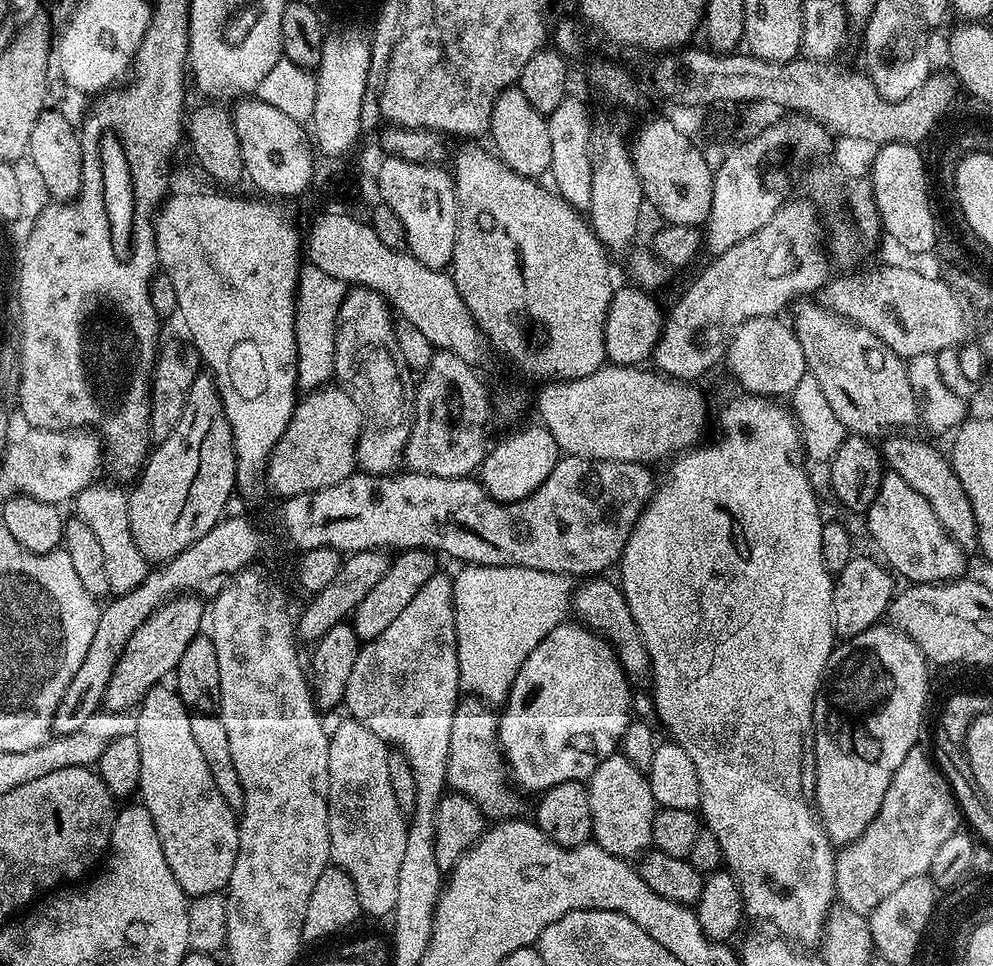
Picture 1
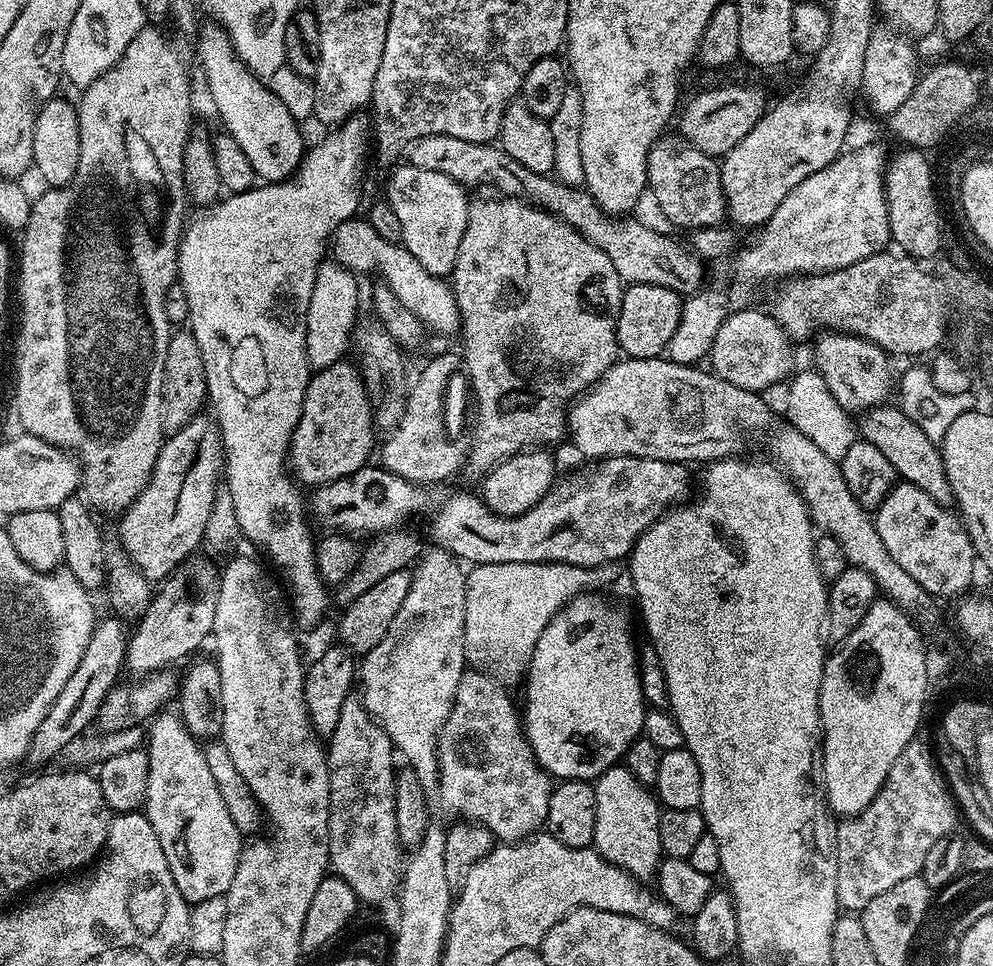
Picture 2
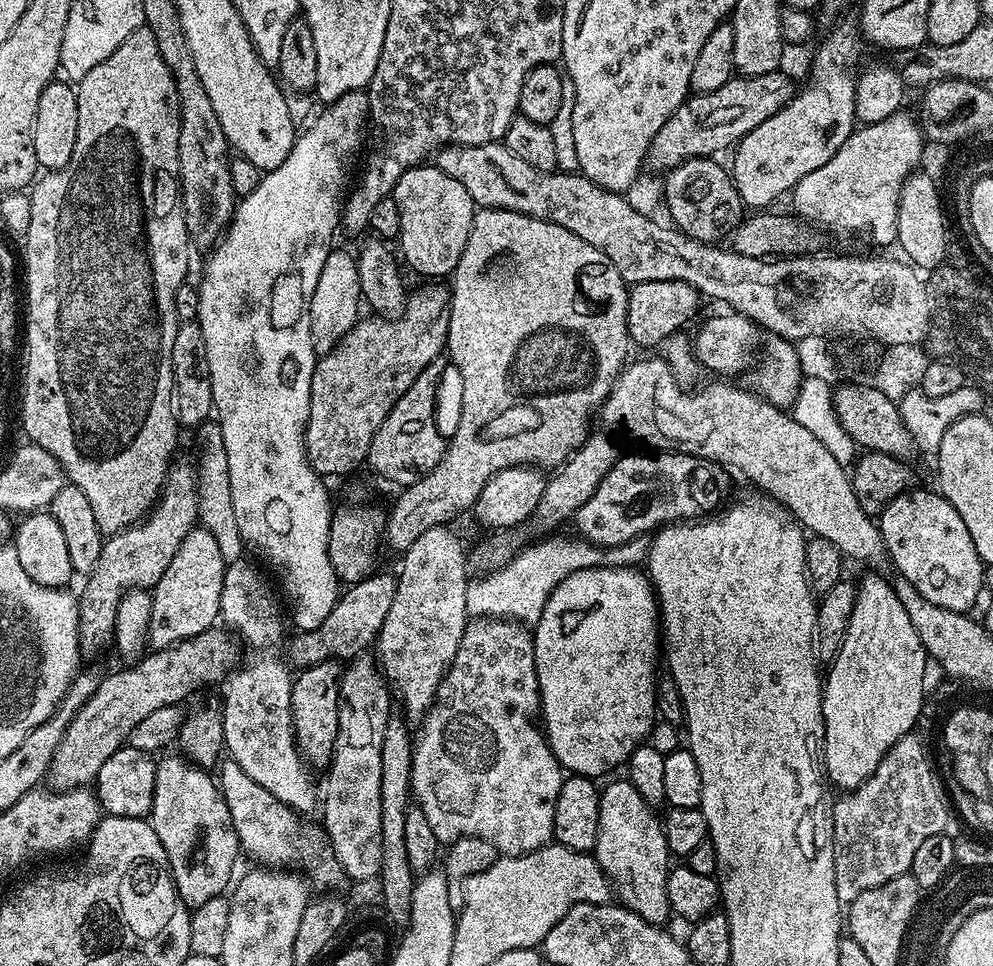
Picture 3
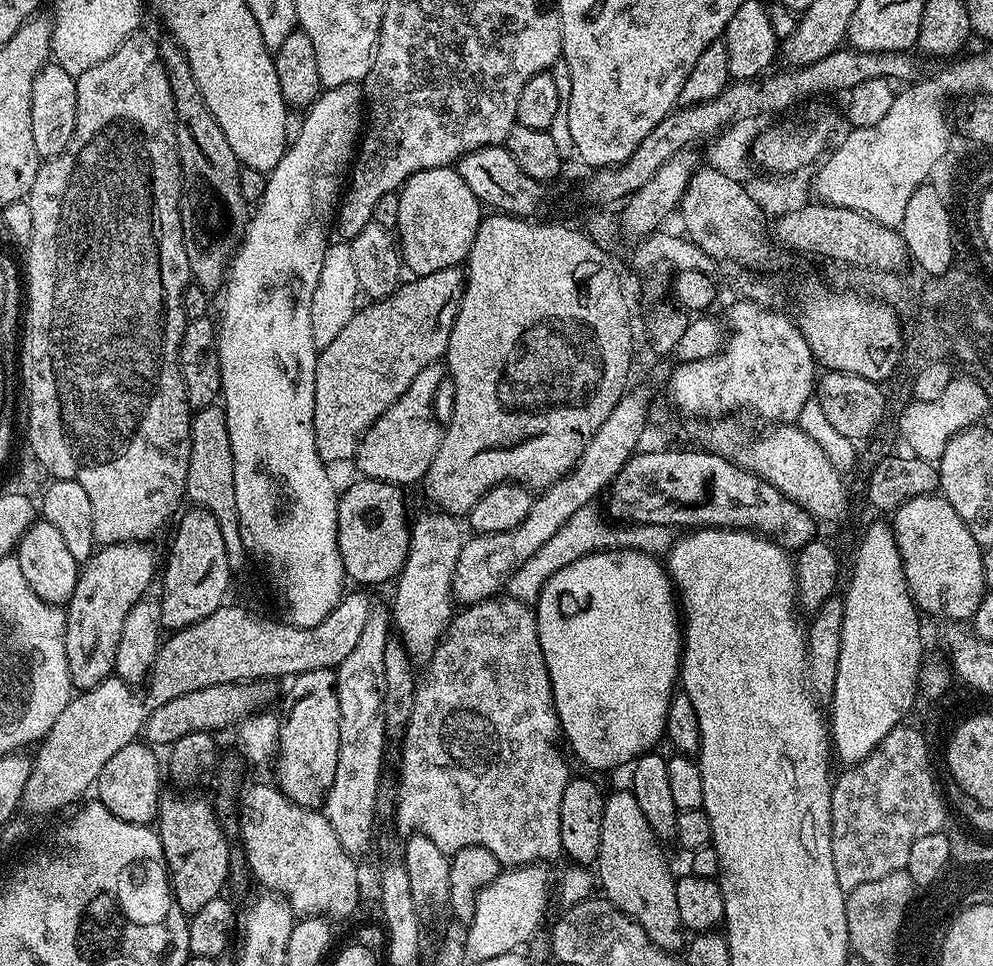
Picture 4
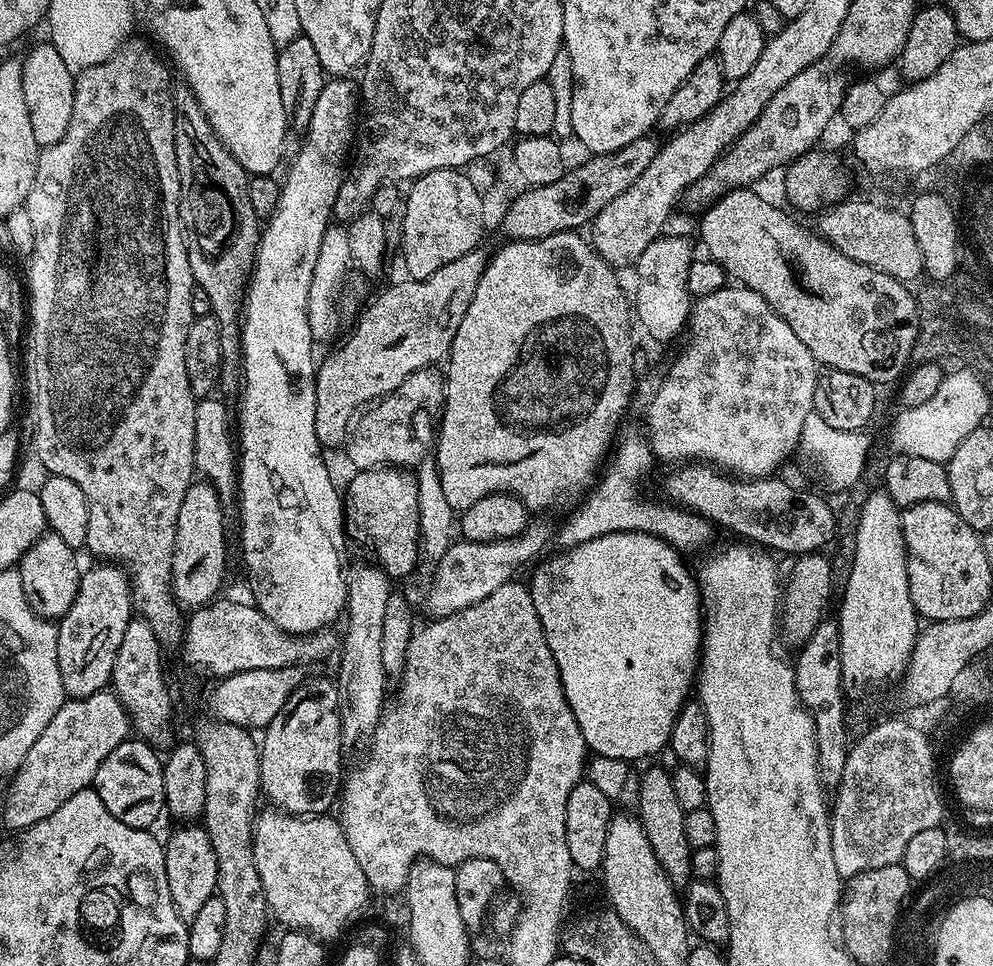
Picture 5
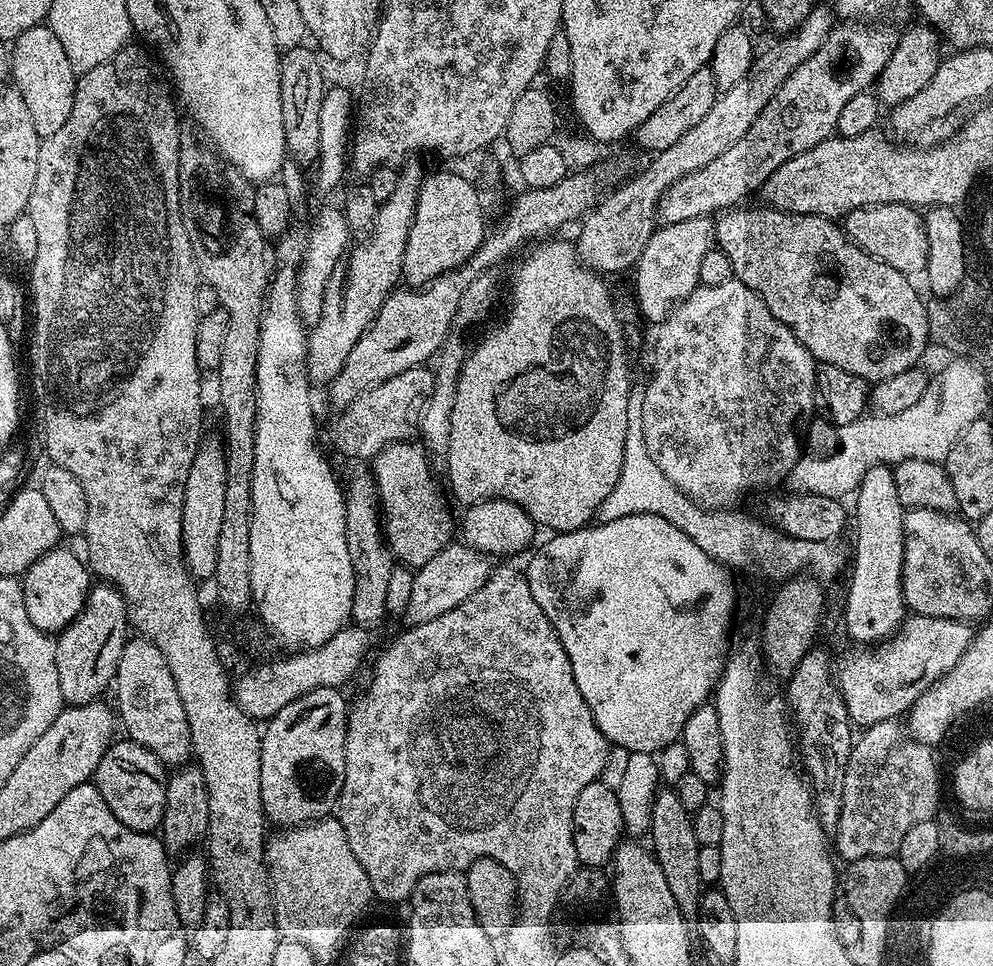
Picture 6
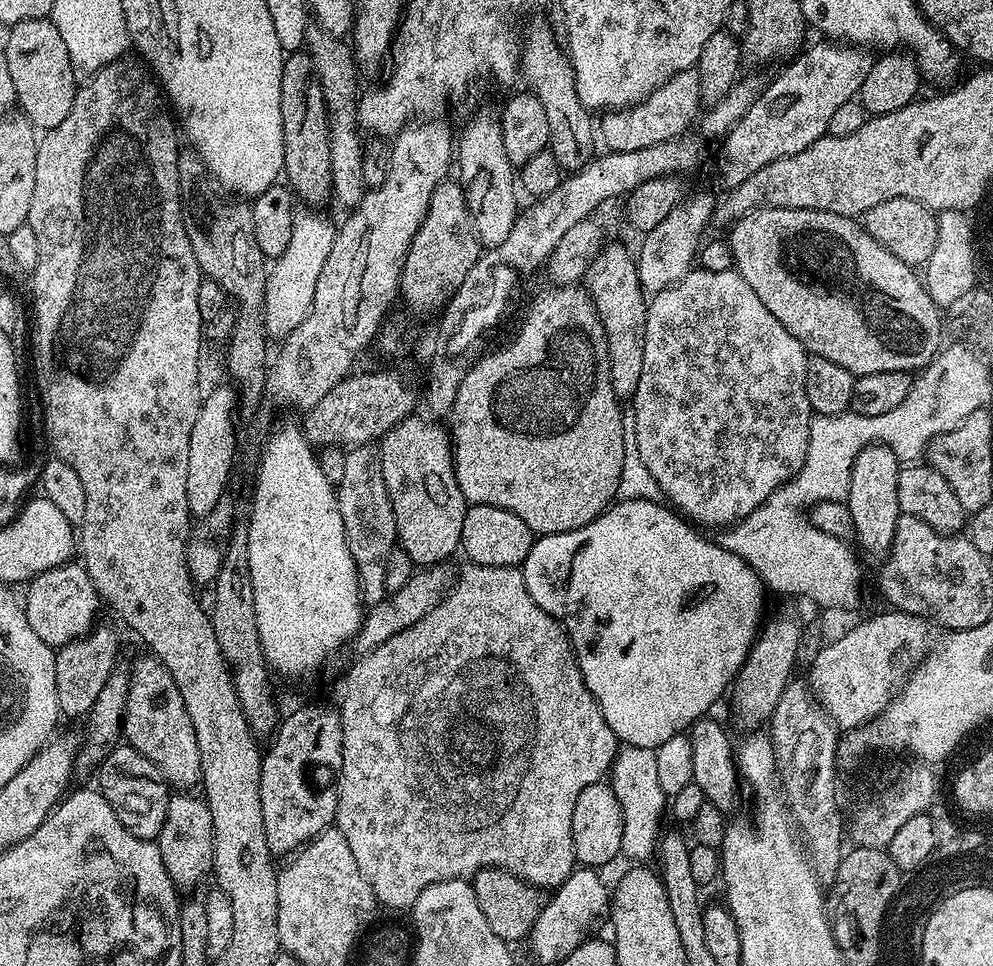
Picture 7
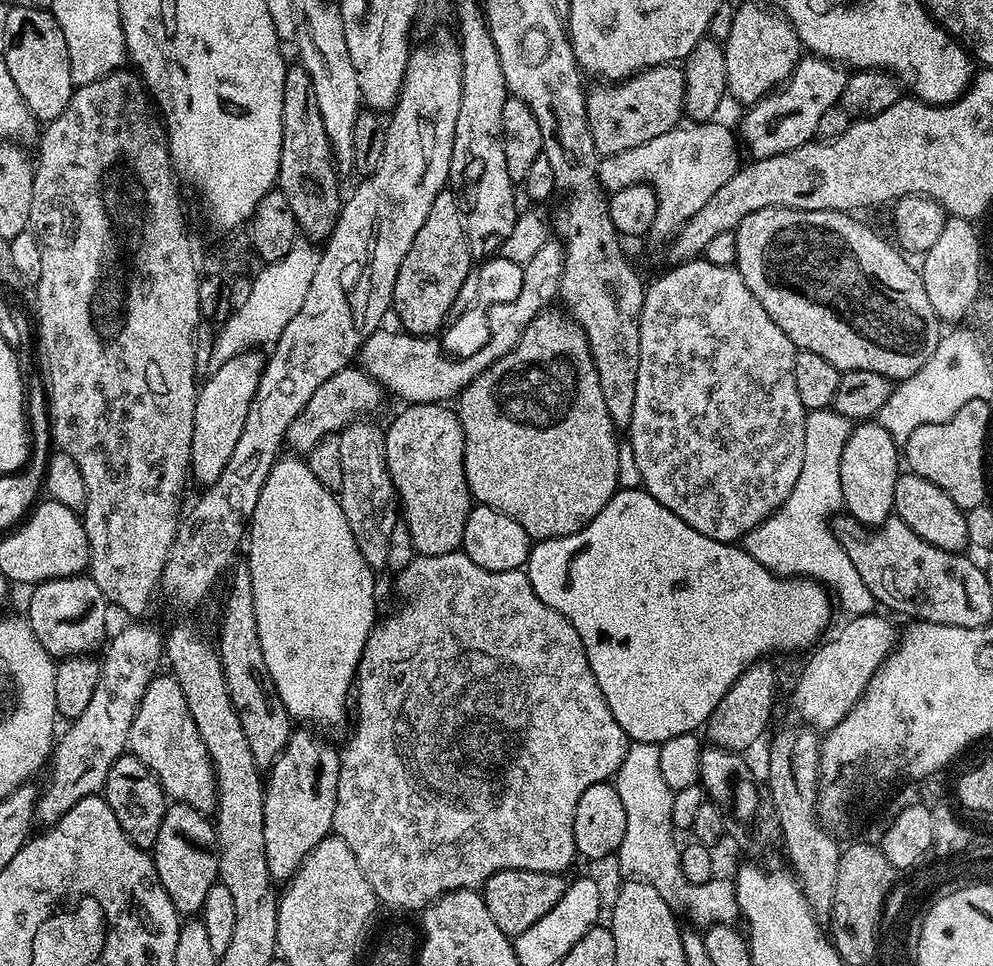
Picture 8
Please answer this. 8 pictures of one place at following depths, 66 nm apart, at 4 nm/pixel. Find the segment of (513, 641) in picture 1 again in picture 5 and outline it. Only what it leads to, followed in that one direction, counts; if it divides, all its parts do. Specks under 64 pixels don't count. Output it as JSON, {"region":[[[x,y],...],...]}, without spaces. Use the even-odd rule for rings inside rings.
{"region":[[[643,435],[628,436],[621,442],[620,449],[618,448],[619,444],[615,449],[616,457],[615,452],[611,457],[612,468],[603,469],[594,487],[583,497],[584,505],[561,526],[559,547],[573,548],[582,542],[590,542],[590,538],[602,538],[602,534],[615,532],[654,534],[677,550],[706,547],[711,542],[714,531],[711,520],[699,516],[696,512],[687,512],[685,508],[677,508],[668,502],[651,504],[648,500],[639,500],[636,497],[636,483],[647,474],[648,467],[654,464],[652,445],[647,439]]]}

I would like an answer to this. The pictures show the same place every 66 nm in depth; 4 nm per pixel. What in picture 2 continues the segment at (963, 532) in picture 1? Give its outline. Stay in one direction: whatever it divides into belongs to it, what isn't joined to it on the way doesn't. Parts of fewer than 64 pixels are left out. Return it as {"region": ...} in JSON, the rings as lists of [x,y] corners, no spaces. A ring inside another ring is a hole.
{"region":[[[877,406],[869,408],[858,420],[859,435],[870,446],[878,446],[886,458],[890,458],[890,466],[898,473],[899,479],[905,484],[918,486],[918,490],[926,490],[930,498],[934,498],[945,506],[953,503],[950,482],[946,478],[944,459],[940,457],[940,450],[937,441],[926,438],[914,422],[904,415],[903,407],[888,408],[889,406]]]}

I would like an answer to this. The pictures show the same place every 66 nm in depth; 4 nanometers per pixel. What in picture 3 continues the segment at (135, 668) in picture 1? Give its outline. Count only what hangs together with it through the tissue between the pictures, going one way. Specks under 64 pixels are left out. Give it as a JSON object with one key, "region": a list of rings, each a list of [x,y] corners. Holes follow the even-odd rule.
{"region":[[[197,526],[182,538],[182,546],[178,546],[174,558],[170,558],[166,574],[162,574],[156,587],[151,589],[148,643],[153,649],[172,648],[178,642],[202,634],[221,619],[220,599],[225,567],[225,560],[210,530]]]}

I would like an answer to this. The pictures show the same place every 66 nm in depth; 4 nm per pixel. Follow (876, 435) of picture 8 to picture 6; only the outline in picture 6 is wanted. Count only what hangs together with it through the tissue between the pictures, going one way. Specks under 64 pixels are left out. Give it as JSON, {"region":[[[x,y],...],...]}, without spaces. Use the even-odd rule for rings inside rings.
{"region":[[[876,464],[866,470],[860,486],[854,493],[856,499],[856,557],[851,557],[852,581],[848,584],[848,601],[844,604],[844,628],[848,636],[860,646],[884,642],[899,629],[906,619],[906,605],[902,594],[902,562],[904,561],[904,503],[898,498],[894,474],[888,464]]]}

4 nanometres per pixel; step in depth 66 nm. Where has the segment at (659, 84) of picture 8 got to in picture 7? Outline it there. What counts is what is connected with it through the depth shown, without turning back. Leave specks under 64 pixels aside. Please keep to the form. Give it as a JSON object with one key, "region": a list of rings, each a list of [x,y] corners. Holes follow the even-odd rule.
{"region":[[[687,68],[670,78],[658,90],[654,90],[642,102],[629,108],[617,108],[599,121],[598,128],[604,131],[604,148],[613,152],[646,150],[646,146],[658,146],[658,142],[679,140],[688,127],[697,123],[702,112],[700,79],[695,68]]]}

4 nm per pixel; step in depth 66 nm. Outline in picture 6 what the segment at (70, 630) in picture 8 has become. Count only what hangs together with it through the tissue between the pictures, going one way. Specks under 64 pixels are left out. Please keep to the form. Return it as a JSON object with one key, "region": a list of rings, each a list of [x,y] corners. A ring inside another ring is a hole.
{"region":[[[57,546],[51,548],[42,558],[38,558],[29,568],[22,573],[22,587],[24,590],[24,605],[26,606],[26,614],[30,618],[30,622],[34,622],[34,626],[38,626],[38,630],[49,634],[59,634],[64,631],[66,626],[70,626],[82,609],[88,597],[88,590],[92,587],[94,580],[90,575],[90,569],[83,559],[80,560],[65,546]]]}

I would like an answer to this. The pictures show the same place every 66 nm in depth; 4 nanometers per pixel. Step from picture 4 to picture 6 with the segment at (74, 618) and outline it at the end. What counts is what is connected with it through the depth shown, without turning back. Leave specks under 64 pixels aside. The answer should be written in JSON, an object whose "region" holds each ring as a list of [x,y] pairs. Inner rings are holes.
{"region":[[[103,582],[93,583],[88,590],[84,609],[78,618],[66,626],[64,631],[55,637],[56,661],[58,662],[58,686],[62,689],[65,705],[94,704],[101,699],[104,691],[113,687],[118,670],[118,658],[122,658],[122,650],[130,639],[130,625],[124,599],[118,589]]]}

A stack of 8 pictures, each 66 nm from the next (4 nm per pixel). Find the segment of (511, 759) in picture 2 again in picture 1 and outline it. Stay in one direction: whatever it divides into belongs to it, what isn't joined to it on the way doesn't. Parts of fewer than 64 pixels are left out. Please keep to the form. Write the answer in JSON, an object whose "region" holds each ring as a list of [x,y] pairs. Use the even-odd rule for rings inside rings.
{"region":[[[464,698],[459,701],[450,732],[447,787],[470,799],[488,818],[512,818],[520,800],[508,789],[510,773],[498,743],[498,716],[483,700]],[[493,712],[493,713],[492,713]],[[496,816],[496,817],[492,817]]]}

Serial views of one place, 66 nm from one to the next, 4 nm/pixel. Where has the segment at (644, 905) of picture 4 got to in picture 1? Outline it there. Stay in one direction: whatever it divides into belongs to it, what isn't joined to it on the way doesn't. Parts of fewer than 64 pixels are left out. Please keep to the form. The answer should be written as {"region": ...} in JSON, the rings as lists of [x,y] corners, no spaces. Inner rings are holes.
{"region":[[[617,754],[606,758],[606,762],[602,762],[598,770],[594,770],[586,783],[590,794],[594,843],[602,846],[602,850],[621,856],[626,861],[639,858],[649,851],[652,848],[654,814],[658,805],[650,790],[647,775],[641,769],[635,768],[623,754]]]}

